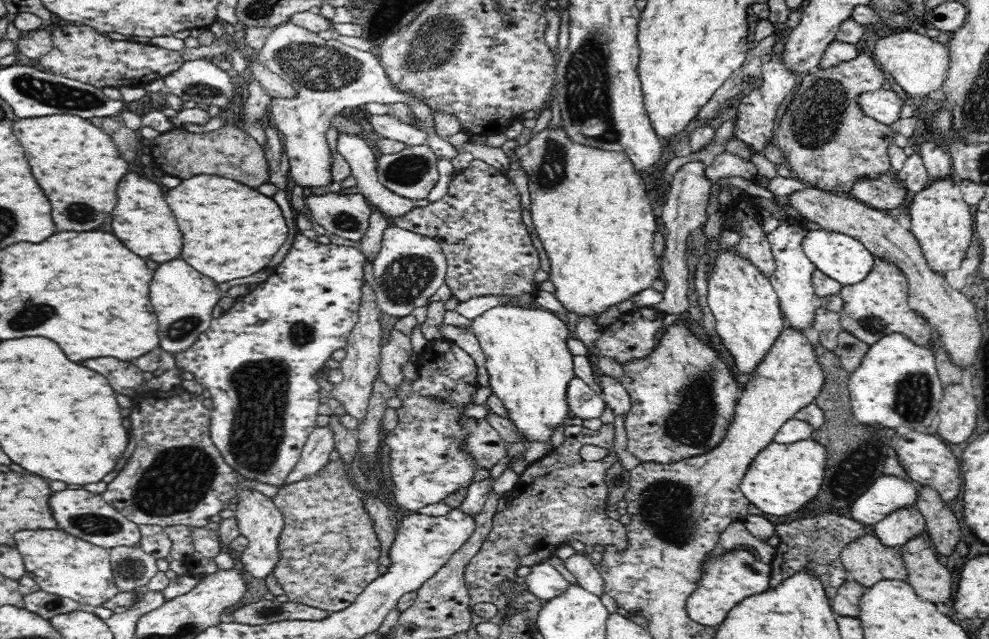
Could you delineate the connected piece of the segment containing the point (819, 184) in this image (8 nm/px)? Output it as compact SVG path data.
M872 48L859 49L857 57L852 60L828 68L817 68L803 76L802 82L797 86L798 91L788 105L773 136L773 143L783 152L786 164L791 173L796 174L796 179L813 188L848 197L852 196L848 193L860 178L874 180L878 174L892 172L888 150L894 144L897 134L891 126L872 120L858 105L860 94L874 92L884 84L882 71L874 63Z

